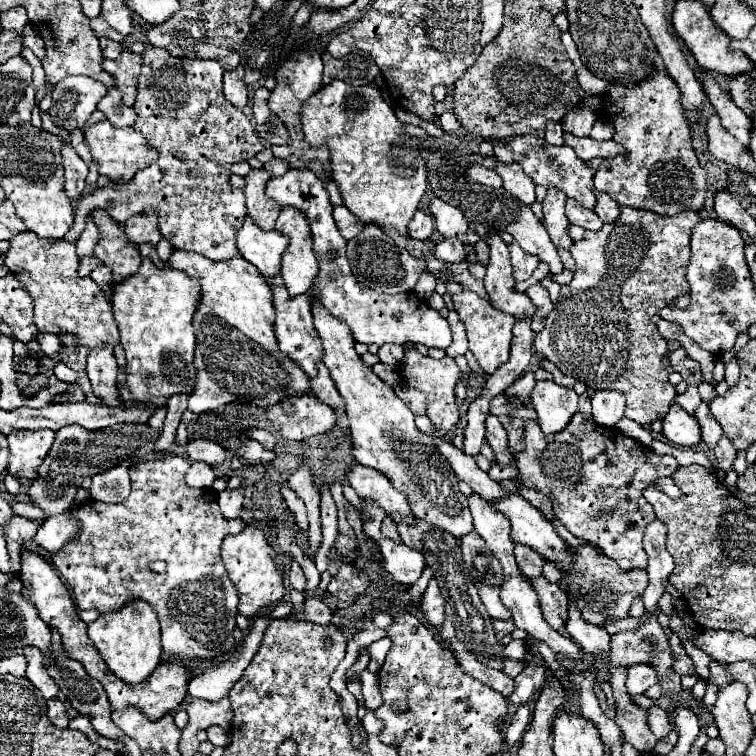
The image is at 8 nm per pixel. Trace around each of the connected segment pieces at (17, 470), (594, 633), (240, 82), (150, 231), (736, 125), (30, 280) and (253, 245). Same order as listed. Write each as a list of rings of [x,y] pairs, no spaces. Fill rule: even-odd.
[[[48,430],[10,432],[8,434],[8,444],[10,444],[8,472],[18,478],[36,480],[36,472],[44,462],[44,456],[52,446],[54,436],[56,434]]]
[[[570,602],[568,608],[568,622],[566,622],[566,630],[572,636],[572,640],[584,650],[584,652],[600,652],[600,650],[608,650],[610,646],[610,636],[604,628],[592,626],[588,622],[584,622],[584,618],[580,616],[580,612],[576,610],[576,606]]]
[[[238,66],[230,72],[224,72],[224,96],[236,108],[244,108],[248,104],[248,86],[244,82],[244,68]]]
[[[140,214],[140,216],[132,216],[124,222],[124,232],[128,236],[128,240],[134,246],[140,246],[144,242],[150,242],[152,246],[156,246],[160,242],[160,230],[156,228],[156,214]]]
[[[700,72],[698,76],[704,82],[704,90],[716,110],[716,114],[722,120],[722,126],[738,138],[740,144],[744,144],[744,148],[750,150],[750,138],[752,138],[752,120],[748,120],[748,116],[730,100],[730,96],[716,84],[716,80],[708,74],[708,72]]]
[[[30,230],[16,234],[8,242],[10,250],[4,264],[20,280],[22,288],[30,292],[34,300],[34,324],[40,332],[52,332],[58,336],[72,332],[72,336],[76,336],[88,350],[98,348],[100,344],[116,346],[120,342],[112,304],[92,278],[78,276],[78,256],[72,242],[46,242]]]
[[[248,216],[244,226],[236,234],[238,252],[258,268],[264,278],[274,278],[280,274],[280,260],[288,246],[288,238],[280,236],[276,230],[260,230]]]

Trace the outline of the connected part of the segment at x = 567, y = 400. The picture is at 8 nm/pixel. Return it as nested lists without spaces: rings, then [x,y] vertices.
[[[542,380],[532,390],[532,406],[538,412],[538,422],[540,422],[542,432],[544,434],[556,434],[576,414],[576,410],[578,410],[578,394],[574,390],[564,388],[564,386],[556,386],[552,380]]]

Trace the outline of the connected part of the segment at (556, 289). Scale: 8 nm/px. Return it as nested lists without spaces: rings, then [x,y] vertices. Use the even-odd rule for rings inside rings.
[[[548,274],[546,278],[542,278],[542,282],[540,282],[542,286],[546,286],[546,290],[550,292],[550,298],[552,298],[552,302],[556,304],[558,302],[558,298],[560,298],[560,290],[562,290],[562,284],[558,284],[556,280],[554,280],[554,274]]]

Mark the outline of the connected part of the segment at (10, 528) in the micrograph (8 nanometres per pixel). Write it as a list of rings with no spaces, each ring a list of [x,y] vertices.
[[[14,516],[4,526],[6,540],[8,540],[8,550],[10,550],[10,556],[12,556],[12,562],[14,562],[14,570],[16,572],[20,570],[20,552],[22,552],[22,546],[24,546],[24,542],[28,542],[36,534],[36,530],[38,530],[40,524],[42,524],[42,520],[30,522],[26,518]]]

